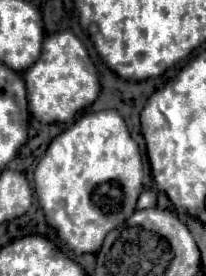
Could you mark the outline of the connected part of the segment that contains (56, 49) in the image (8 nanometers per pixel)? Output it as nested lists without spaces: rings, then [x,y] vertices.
[[[70,30],[46,36],[42,44],[42,56],[26,70],[24,80],[28,90],[28,108],[36,120],[46,124],[62,124],[74,120],[74,116],[86,110],[100,94],[96,68],[84,44]]]

